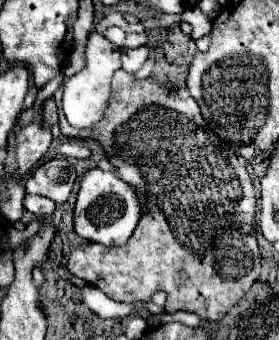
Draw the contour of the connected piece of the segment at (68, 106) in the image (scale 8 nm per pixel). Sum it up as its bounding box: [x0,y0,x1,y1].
[62,31,120,129]

